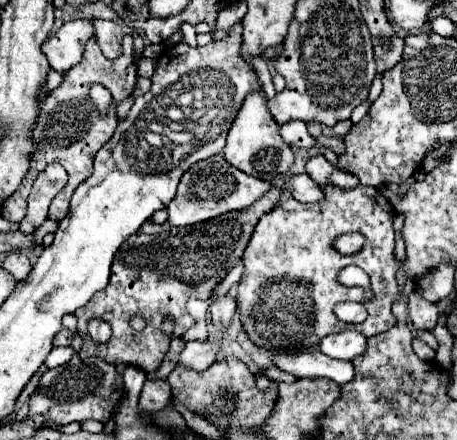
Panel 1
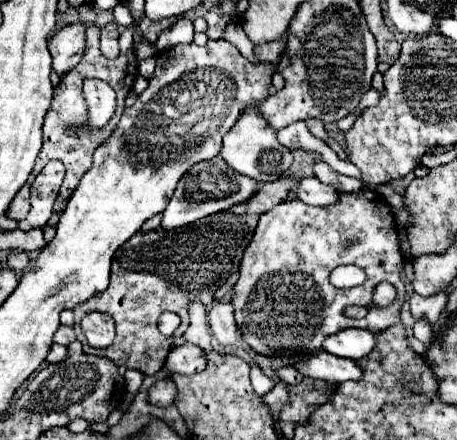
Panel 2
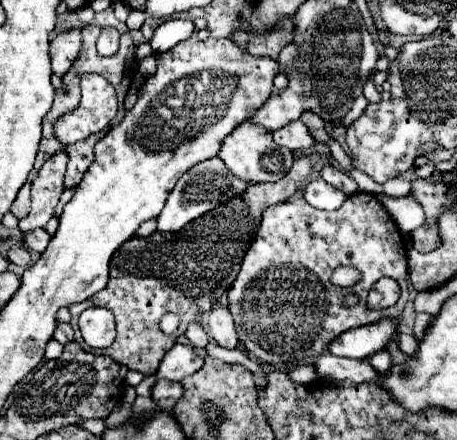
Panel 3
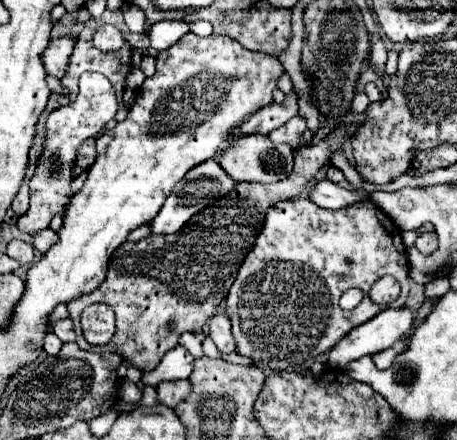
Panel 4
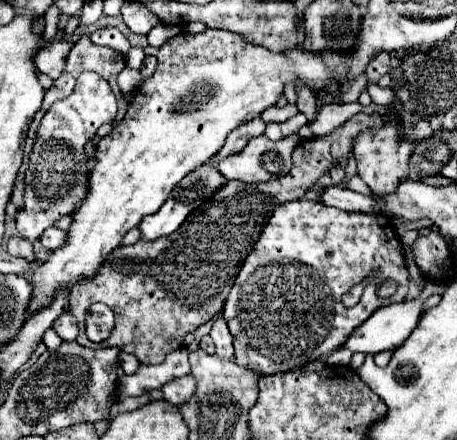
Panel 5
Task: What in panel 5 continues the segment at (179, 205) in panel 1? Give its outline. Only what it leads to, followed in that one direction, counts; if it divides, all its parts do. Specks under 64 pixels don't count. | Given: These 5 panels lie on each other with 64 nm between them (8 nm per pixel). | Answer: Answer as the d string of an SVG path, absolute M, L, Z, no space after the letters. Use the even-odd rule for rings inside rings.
M204 164L204 168L196 168L196 172L190 172L188 176L184 176L184 180L180 180L180 184L176 184L176 192L172 192L172 196L168 196L168 204L164 204L164 208L160 208L160 212L146 216L140 222L142 240L156 240L160 236L172 234L188 218L190 212L194 212L204 200L212 198L212 192L216 192L224 184L226 184L226 178L220 174L218 168L212 168L210 164Z

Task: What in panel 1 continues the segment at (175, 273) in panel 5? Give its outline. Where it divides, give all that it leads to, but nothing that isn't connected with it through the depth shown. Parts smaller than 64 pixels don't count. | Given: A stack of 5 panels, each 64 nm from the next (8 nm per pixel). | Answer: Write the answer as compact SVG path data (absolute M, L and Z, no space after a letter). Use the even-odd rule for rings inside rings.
M272 186L252 206L192 226L170 226L168 222L154 224L148 220L148 224L144 224L136 236L128 236L128 240L124 240L120 246L120 252L114 256L108 288L104 292L96 292L96 296L92 296L84 308L74 312L78 318L78 332L84 340L80 358L98 356L110 364L124 362L144 372L154 372L168 352L170 340L180 338L190 326L194 326L194 318L188 314L186 302L190 298L208 300L212 296L212 290L242 258L260 216L278 204L280 194L282 190ZM132 314L144 316L146 328L142 332L130 328L128 320ZM170 316L174 320L174 332L164 334L162 322ZM92 318L112 326L112 336L108 342L98 344L88 336L86 324Z

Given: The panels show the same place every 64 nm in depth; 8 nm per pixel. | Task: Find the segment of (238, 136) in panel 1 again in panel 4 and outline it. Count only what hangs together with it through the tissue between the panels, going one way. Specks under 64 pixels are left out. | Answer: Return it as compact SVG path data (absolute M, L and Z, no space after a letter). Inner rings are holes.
M264 134L238 136L228 148L218 154L220 166L232 176L236 182L278 182L284 180L292 172L292 148L290 146L274 146L274 142Z

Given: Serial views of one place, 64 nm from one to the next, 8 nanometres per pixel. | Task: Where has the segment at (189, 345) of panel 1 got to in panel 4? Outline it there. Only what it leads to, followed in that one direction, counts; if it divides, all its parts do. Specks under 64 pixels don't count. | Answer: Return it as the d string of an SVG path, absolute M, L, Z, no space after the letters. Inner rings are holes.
M178 344L176 348L166 352L156 370L142 374L142 384L158 386L164 380L186 380L192 374L192 368L194 368L194 356L184 346Z

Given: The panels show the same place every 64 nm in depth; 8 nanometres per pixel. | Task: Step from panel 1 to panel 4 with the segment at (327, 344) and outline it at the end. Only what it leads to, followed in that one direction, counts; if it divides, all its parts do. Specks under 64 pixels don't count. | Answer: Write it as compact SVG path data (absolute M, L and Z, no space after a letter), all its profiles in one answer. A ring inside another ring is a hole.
M408 308L384 310L370 322L356 326L344 340L340 340L328 360L332 364L348 364L362 356L372 356L386 348L392 348L398 340L404 340L412 330L412 312Z

